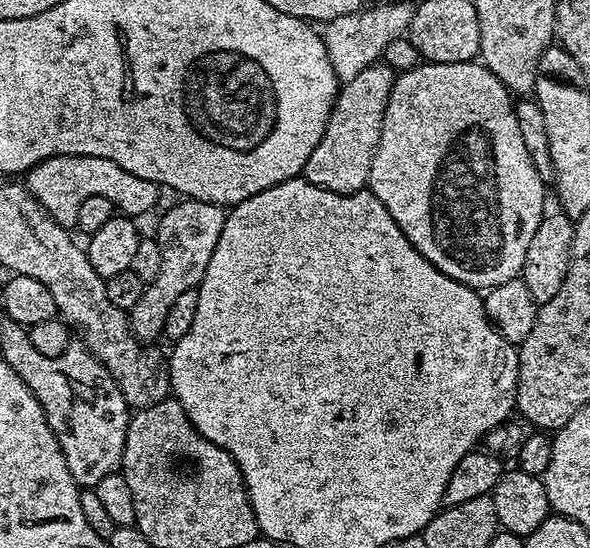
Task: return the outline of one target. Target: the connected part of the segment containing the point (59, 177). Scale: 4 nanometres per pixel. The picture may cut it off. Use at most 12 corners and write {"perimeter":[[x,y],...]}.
{"perimeter":[[53,156],[24,188],[70,230],[84,198],[139,218],[159,185],[95,156]]}

